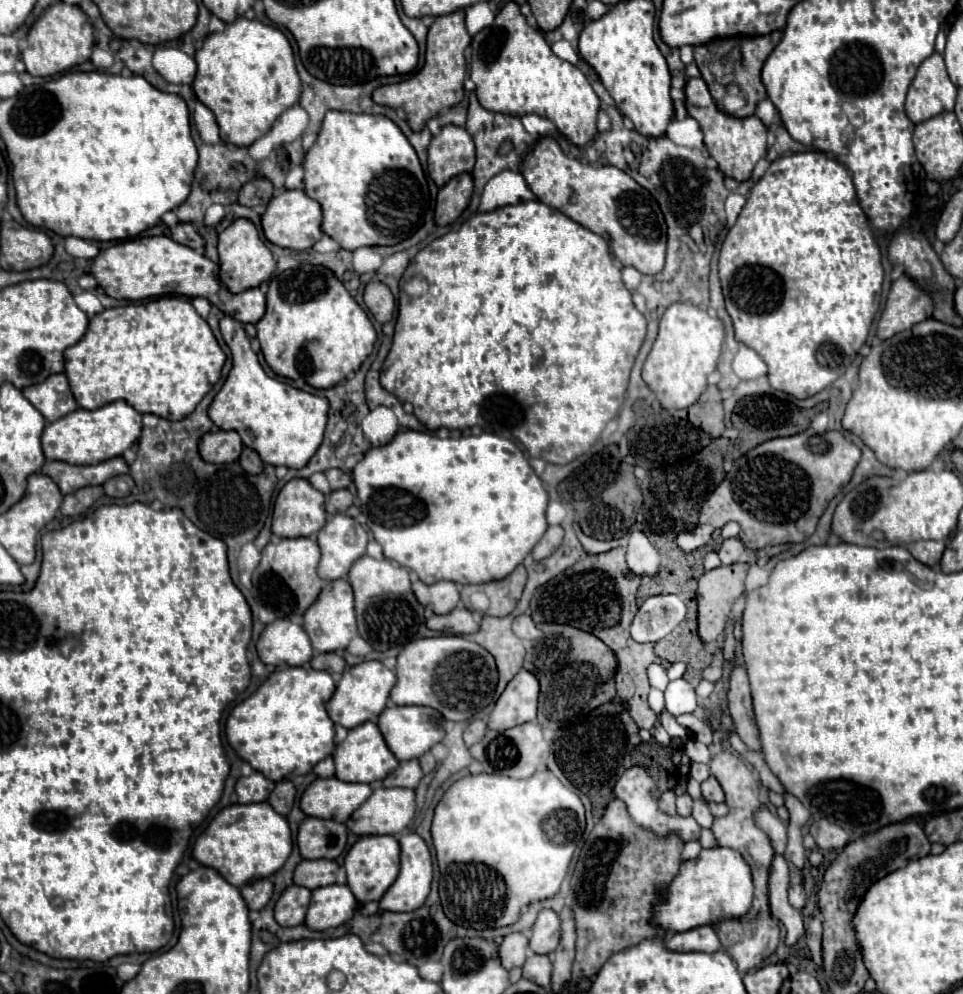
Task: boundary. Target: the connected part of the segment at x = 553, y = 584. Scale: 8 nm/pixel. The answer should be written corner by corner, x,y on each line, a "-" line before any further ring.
622,547
598,555
584,555
576,565
568,567
564,573
548,581
546,587
542,585
536,589
530,603
530,611
534,623
566,623
602,639
618,657
618,671
614,679
620,701
630,703
628,713
632,715
638,727
652,729
656,725
658,715
650,709
646,701
650,691
646,667
650,663
660,663
664,669
668,669
670,663
654,653
652,643
636,643
630,637
630,623
636,615
636,591
640,581
642,577
632,577
632,573
628,573

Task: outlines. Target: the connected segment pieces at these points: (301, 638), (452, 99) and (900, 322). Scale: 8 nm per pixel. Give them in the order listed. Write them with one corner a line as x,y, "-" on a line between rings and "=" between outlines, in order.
276,619
262,631
256,643
258,655
266,665
306,665
312,659
312,645
302,625
290,619
=
454,11
450,15
436,17
428,31
428,47
426,47
426,63
424,67
406,81
396,85
382,85
372,93
372,99
378,105
388,105
394,109
404,109
408,117
408,125
412,131
422,131
426,121
436,117
442,109
454,107
464,99
464,77
466,77
466,59
464,51
470,45
470,35
464,25
464,11
=
900,275
890,289
876,335
888,339
932,315
932,297
908,275

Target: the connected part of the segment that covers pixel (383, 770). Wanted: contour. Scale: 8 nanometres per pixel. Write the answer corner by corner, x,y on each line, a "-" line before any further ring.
366,721
364,725
358,725
356,729
350,729
348,737
340,745
336,745
334,763
336,763
336,777
340,781
374,783
374,781
382,781
392,769
396,769
398,759
388,749
378,725
372,723
372,721

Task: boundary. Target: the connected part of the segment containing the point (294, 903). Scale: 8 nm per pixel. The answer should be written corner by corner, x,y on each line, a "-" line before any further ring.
290,885
276,901
276,909
274,909
276,923
280,923
282,927
302,925
308,911
310,895
312,895
310,889
300,885

